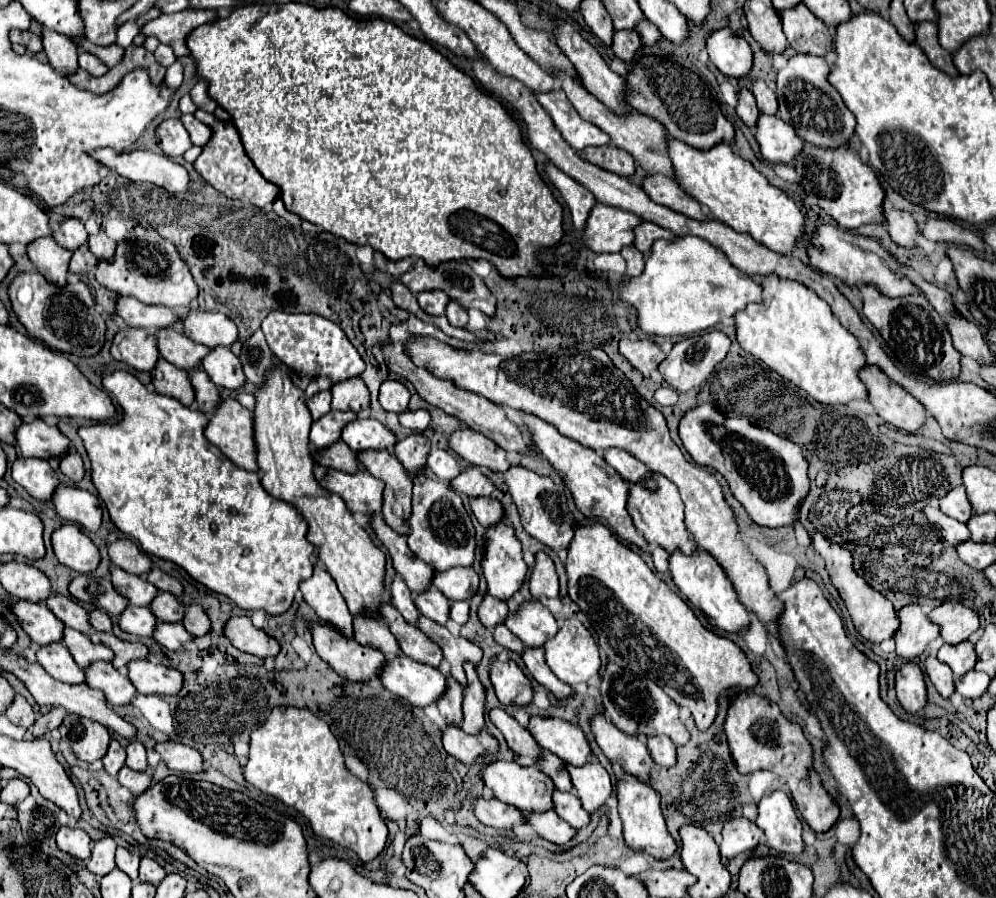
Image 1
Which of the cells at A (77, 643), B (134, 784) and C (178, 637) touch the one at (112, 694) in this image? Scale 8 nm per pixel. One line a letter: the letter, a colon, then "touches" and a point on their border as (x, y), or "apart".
A: touches (98, 661)
B: apart
C: apart

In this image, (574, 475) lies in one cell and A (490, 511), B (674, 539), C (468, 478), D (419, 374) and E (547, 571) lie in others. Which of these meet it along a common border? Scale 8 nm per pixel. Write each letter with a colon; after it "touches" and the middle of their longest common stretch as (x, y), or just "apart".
A: apart
B: touches (632, 519)
C: apart
D: touches (532, 446)
E: apart

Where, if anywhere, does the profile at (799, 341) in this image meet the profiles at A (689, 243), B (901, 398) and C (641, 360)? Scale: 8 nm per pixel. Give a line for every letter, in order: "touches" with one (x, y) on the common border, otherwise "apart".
A: touches (752, 301)
B: touches (862, 381)
C: apart

